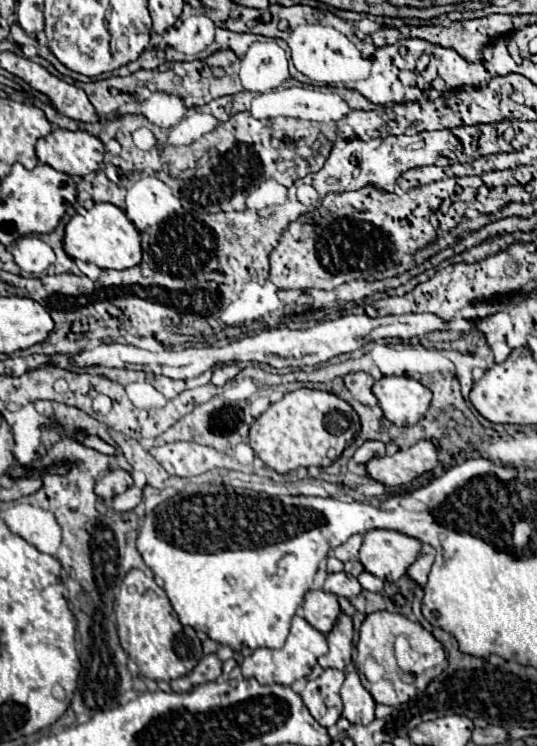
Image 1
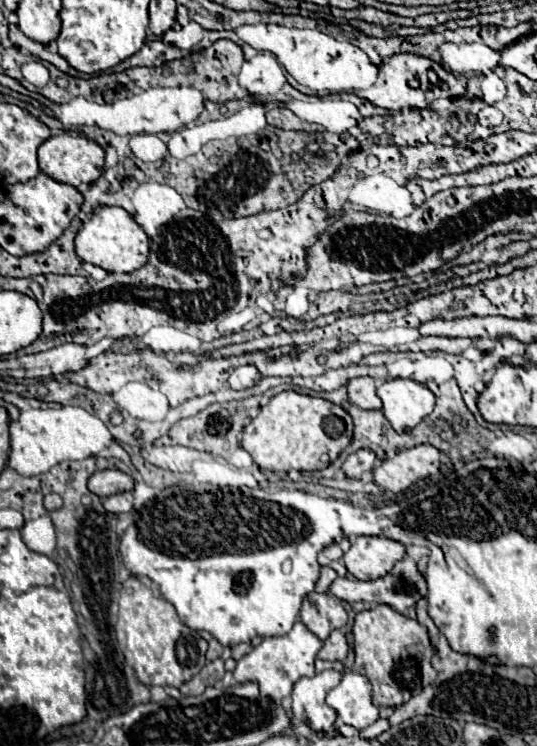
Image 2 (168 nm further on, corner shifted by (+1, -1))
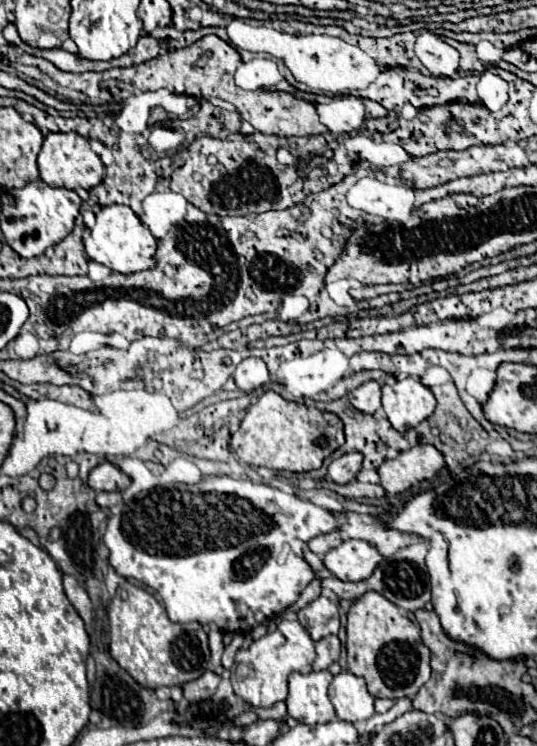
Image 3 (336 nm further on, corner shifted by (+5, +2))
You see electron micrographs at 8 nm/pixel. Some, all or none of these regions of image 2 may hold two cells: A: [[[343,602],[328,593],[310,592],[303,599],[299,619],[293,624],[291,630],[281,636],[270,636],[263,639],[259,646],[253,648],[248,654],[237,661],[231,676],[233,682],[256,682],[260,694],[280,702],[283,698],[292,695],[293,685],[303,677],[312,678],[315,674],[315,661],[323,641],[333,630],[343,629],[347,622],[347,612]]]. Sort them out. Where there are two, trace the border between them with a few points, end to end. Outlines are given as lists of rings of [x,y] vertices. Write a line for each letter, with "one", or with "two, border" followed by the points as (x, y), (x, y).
A: two, border (300, 618), (310, 630), (322, 641)

